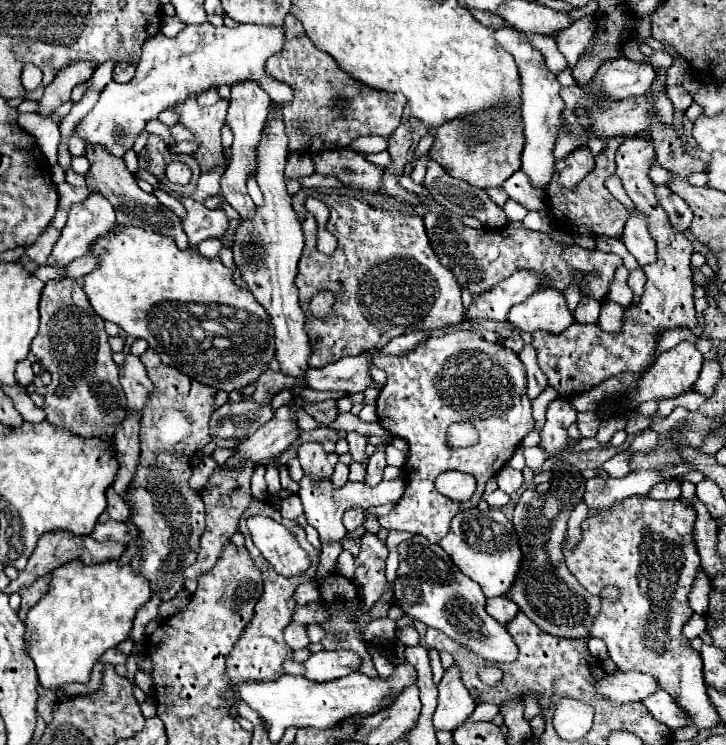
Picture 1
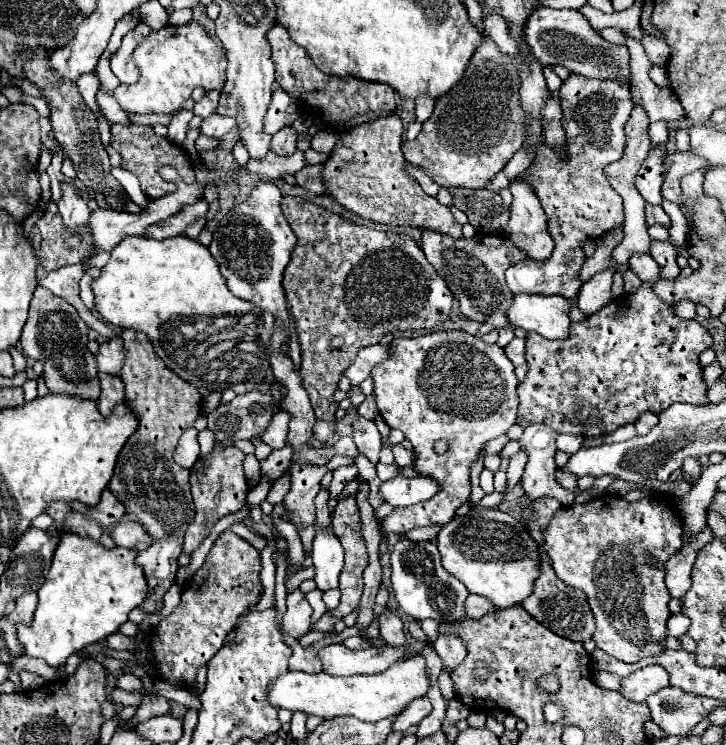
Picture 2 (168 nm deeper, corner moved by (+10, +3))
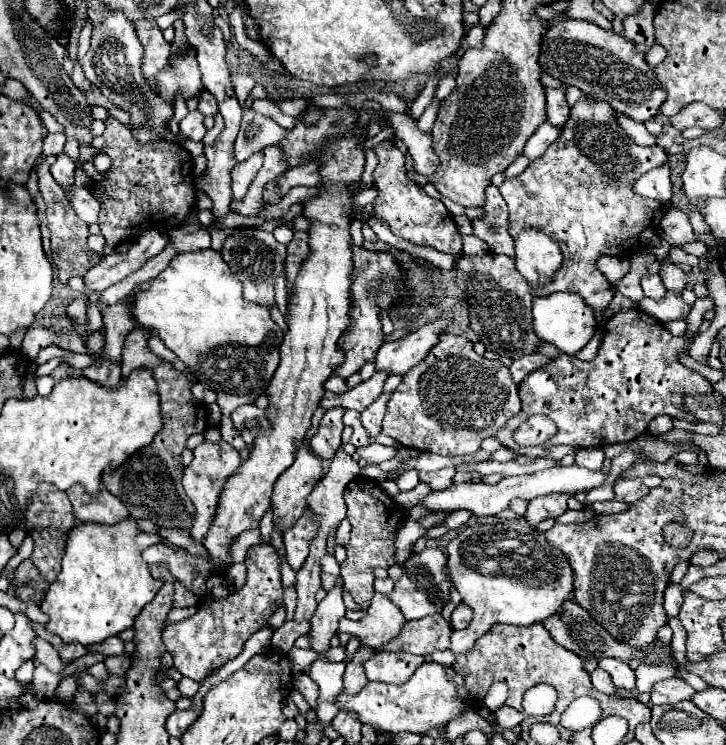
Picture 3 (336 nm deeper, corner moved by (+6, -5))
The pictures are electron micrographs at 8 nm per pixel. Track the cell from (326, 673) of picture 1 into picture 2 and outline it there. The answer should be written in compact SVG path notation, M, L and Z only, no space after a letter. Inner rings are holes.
M331 644L317 648L317 658L323 664L323 672L331 676L351 676L351 674L377 674L389 668L389 664L403 660L407 652L415 654L411 646L407 648L369 648L369 650L349 650L345 644Z

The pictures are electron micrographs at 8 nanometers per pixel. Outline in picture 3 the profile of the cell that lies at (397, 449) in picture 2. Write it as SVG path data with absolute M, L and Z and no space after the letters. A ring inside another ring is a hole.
M446 467L433 472L419 472L419 479L431 486L433 490L444 490L451 486L456 468Z

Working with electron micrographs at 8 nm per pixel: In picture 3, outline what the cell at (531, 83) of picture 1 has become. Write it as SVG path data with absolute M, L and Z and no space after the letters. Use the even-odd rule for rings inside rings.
M523 230L515 240L515 254L515 266L531 286L547 284L563 260L557 242L539 230Z

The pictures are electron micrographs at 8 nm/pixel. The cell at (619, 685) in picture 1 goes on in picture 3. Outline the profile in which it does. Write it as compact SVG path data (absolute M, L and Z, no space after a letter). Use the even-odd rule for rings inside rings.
M679 676L661 680L651 690L651 706L655 704L677 704L681 700L691 700L695 690Z

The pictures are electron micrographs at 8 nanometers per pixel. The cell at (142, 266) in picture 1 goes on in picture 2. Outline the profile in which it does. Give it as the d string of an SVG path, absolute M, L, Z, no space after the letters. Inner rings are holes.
M125 236L117 248L111 250L111 258L109 262L101 268L101 276L95 278L91 282L91 290L95 294L95 308L99 312L99 316L117 326L117 328L133 328L133 330L139 330L143 332L153 348L155 348L155 354L167 362L167 368L171 368L177 376L181 376L183 380L191 382L193 386L205 386L209 390L235 390L237 394L245 394L249 390L253 390L257 386L257 382L261 382L267 374L267 368L269 368L269 336L271 336L271 328L273 328L273 316L261 308L257 308L255 304L249 304L237 296L233 296L225 284L225 278L221 276L219 268L217 268L217 262L215 258L209 254L209 248L199 244L197 240L191 240L187 236L177 236L177 238L165 238L165 240L155 240L155 238L147 238L147 236Z

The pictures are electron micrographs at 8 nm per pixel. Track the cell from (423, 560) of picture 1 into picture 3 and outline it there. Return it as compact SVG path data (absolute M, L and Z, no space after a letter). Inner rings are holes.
M425 548L423 552L413 554L403 564L403 576L395 582L389 600L401 610L405 620L417 620L429 614L439 614L445 608L445 604L449 602L449 580L443 574L445 564L447 558L443 552L439 552L439 548Z

